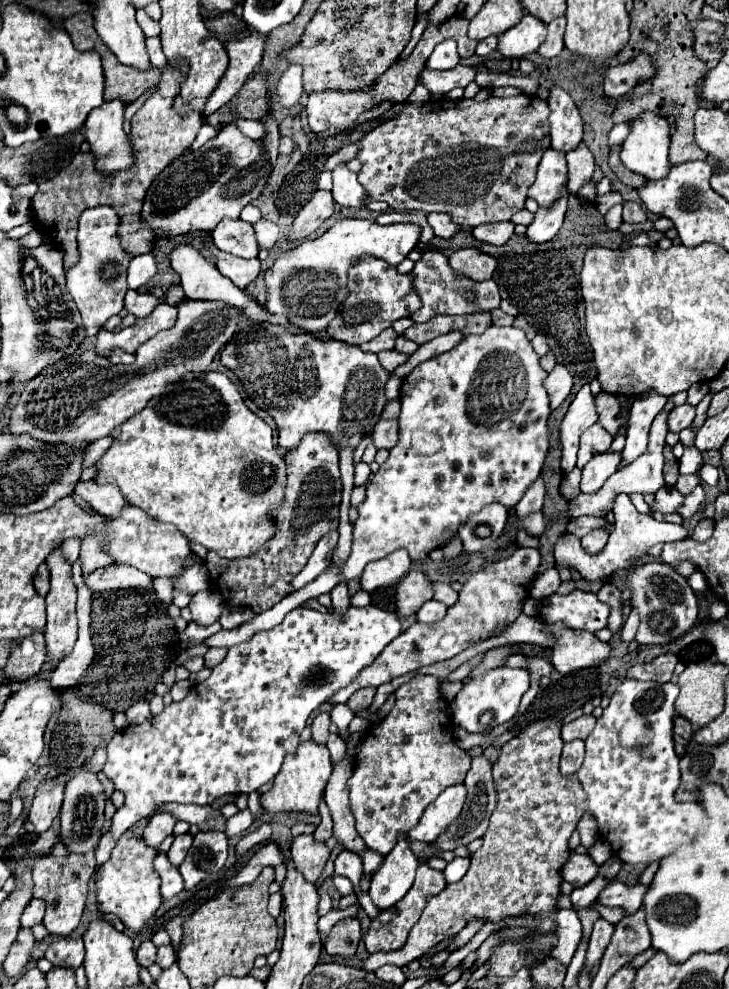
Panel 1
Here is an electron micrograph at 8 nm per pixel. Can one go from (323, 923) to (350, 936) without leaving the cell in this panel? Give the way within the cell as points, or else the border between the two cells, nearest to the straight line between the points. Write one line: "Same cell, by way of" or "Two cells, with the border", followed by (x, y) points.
Two cells, with the border (322, 940), (330, 933), (330, 930), (332, 930), (336, 922), (339, 922), (344, 918), (356, 917)

